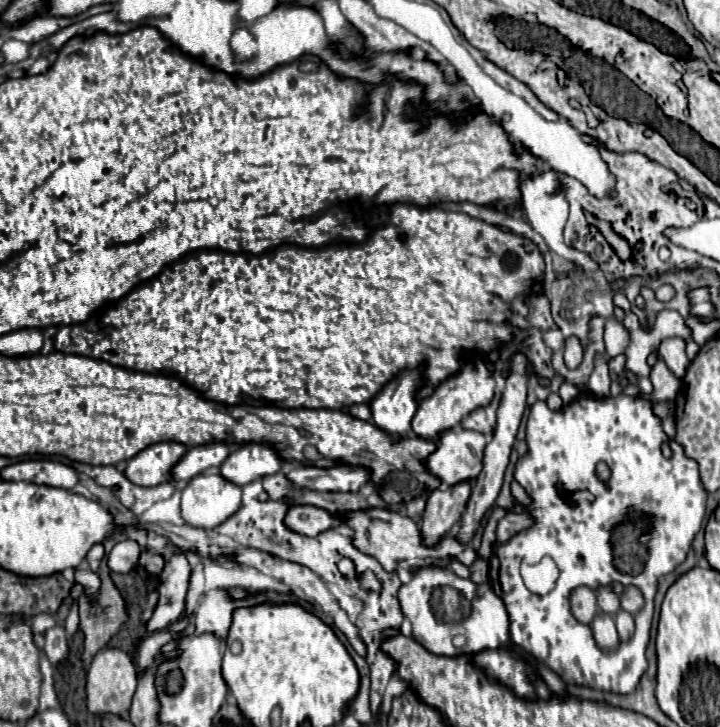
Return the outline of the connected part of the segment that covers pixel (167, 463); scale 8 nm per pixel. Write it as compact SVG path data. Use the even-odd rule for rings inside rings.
M176 441L150 445L128 461L124 475L136 485L156 487L160 483L170 481L172 467L184 457L184 453L186 447Z

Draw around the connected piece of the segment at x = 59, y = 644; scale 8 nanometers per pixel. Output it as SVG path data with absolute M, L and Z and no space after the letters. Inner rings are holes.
M54 627L46 633L46 645L44 653L52 665L62 663L68 657L68 645L66 645L66 633L62 627Z

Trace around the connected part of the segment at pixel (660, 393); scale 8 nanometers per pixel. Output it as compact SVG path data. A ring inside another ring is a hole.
M664 363L654 365L654 401L674 399L678 389L680 389L680 379L676 375L672 375L672 371L668 367L664 367Z

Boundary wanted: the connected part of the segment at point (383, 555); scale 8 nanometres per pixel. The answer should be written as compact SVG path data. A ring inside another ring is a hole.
M388 509L354 511L354 513L346 513L344 521L348 527L352 527L356 531L354 533L356 549L376 557L386 571L396 571L398 567L404 567L410 573L416 573L422 567L450 567L452 559L458 559L460 563L470 567L476 559L476 551L472 547L468 547L466 543L460 543L460 547L458 547L458 539L450 537L450 535L442 537L436 545L426 547L422 543L422 533L420 533L418 525L412 519L408 519L406 515L400 515L396 511L388 511Z

